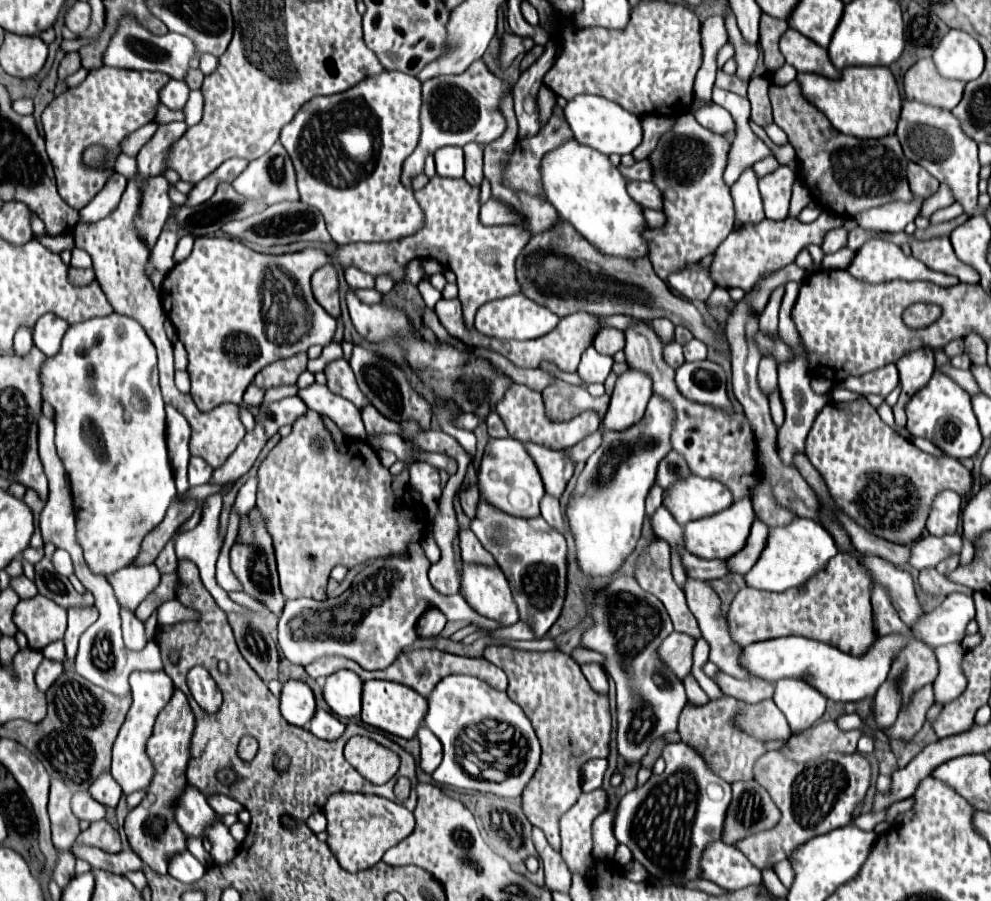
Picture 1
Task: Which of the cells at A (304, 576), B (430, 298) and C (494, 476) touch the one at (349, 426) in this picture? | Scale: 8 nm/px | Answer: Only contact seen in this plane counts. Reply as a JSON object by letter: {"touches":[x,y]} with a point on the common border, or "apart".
{"A":{"touches":[357,439]},"B":"apart","C":"apart"}

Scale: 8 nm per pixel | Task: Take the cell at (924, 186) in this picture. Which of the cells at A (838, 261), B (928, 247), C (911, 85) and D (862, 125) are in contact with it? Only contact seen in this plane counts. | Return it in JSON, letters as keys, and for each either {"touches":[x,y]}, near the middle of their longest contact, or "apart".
{"A":"apart","B":"apart","C":"apart","D":"apart"}

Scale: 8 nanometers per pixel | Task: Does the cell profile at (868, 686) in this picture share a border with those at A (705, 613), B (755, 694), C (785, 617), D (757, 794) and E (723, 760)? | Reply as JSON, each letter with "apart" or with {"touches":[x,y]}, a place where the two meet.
{"A":{"touches":[741,665]},"B":{"touches":[762,679]},"C":{"touches":[815,639]},"D":"apart","E":"apart"}

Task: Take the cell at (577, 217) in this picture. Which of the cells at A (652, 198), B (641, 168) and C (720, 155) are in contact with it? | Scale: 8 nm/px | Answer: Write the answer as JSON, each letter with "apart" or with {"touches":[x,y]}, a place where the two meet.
{"A":{"touches":[632,197]},"B":{"touches":[621,173]},"C":{"touches":[645,241]}}

